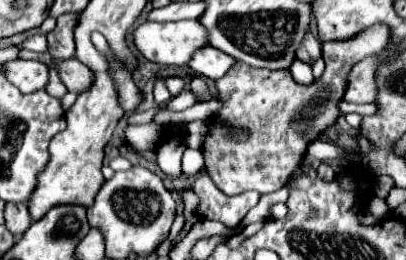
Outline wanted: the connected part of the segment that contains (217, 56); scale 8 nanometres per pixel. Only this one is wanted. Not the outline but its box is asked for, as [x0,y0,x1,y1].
[189,46,235,80]

